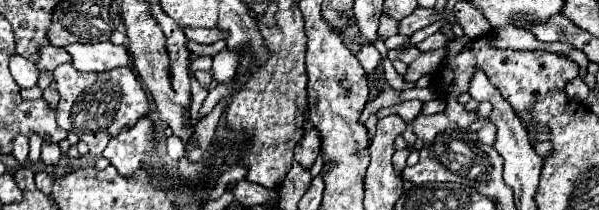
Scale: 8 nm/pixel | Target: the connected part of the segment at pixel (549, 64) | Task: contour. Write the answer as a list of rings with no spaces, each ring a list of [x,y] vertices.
[[[487,34],[483,38],[471,40],[459,54],[449,56],[441,62],[441,66],[431,74],[431,86],[437,88],[439,94],[445,98],[445,114],[449,120],[453,120],[462,128],[468,127],[477,120],[476,111],[468,111],[457,100],[461,94],[469,90],[469,80],[473,78],[473,72],[483,70],[491,84],[503,94],[503,98],[515,108],[515,112],[529,112],[537,100],[543,100],[553,88],[565,90],[565,86],[579,76],[579,66],[565,54],[553,54],[553,52],[527,52],[527,50],[501,50],[493,46],[493,36]]]

